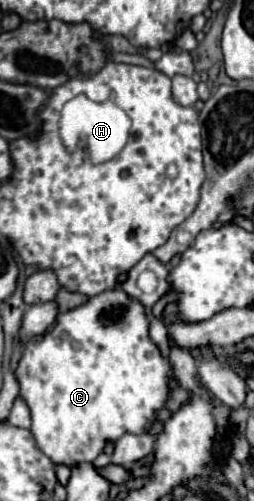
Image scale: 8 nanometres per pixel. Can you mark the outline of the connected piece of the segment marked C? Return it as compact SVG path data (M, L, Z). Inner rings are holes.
M116 288L90 298L74 310L58 314L56 322L44 334L26 342L16 368L20 398L26 400L30 408L30 432L36 446L54 464L74 466L80 462L94 462L108 440L118 440L126 432L148 432L154 422L154 412L164 408L168 398L168 378L174 376L168 360L150 342L148 326L142 304Z

